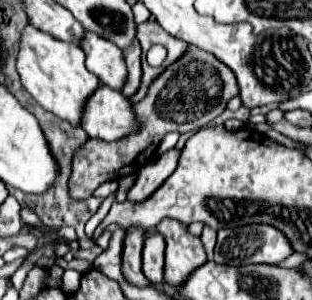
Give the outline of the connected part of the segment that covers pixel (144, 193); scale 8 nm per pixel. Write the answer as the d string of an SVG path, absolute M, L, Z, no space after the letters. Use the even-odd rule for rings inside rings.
M170 149L168 153L158 157L156 163L144 165L142 171L138 171L138 179L136 179L134 187L128 191L128 199L134 203L146 201L170 177L170 173L174 173L178 157L180 157L180 151Z

